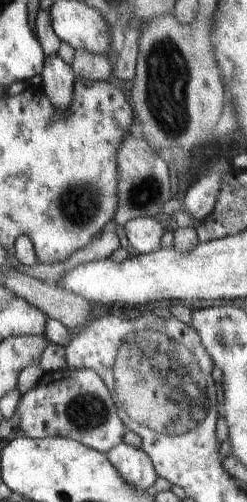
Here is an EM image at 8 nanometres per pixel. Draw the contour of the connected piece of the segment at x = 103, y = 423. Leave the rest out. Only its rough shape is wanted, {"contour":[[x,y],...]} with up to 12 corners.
{"contour":[[90,369],[48,372],[20,396],[27,438],[102,454],[128,428]]}

